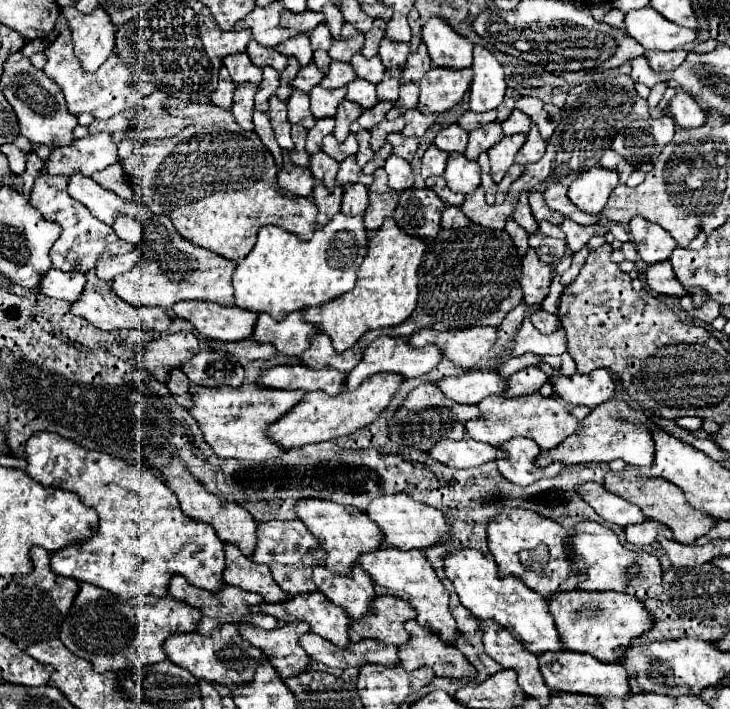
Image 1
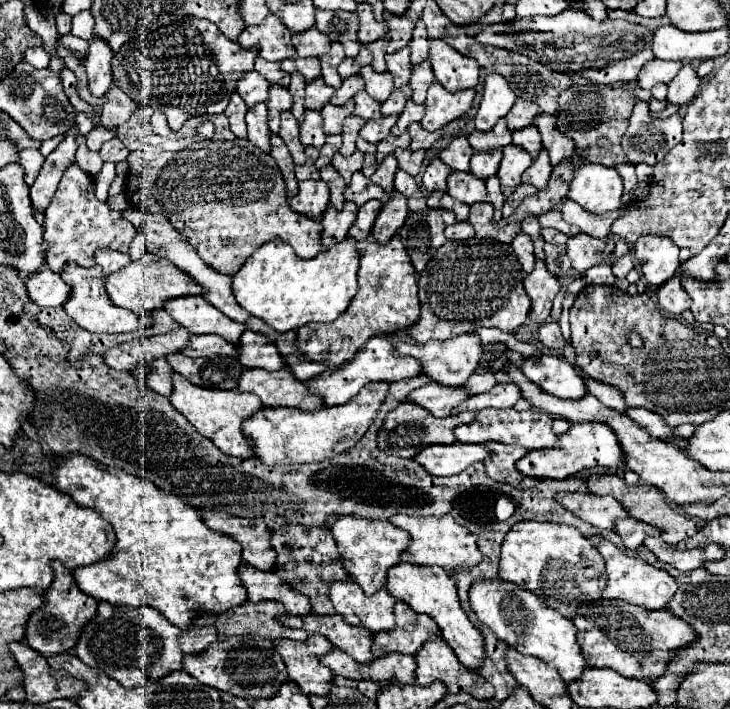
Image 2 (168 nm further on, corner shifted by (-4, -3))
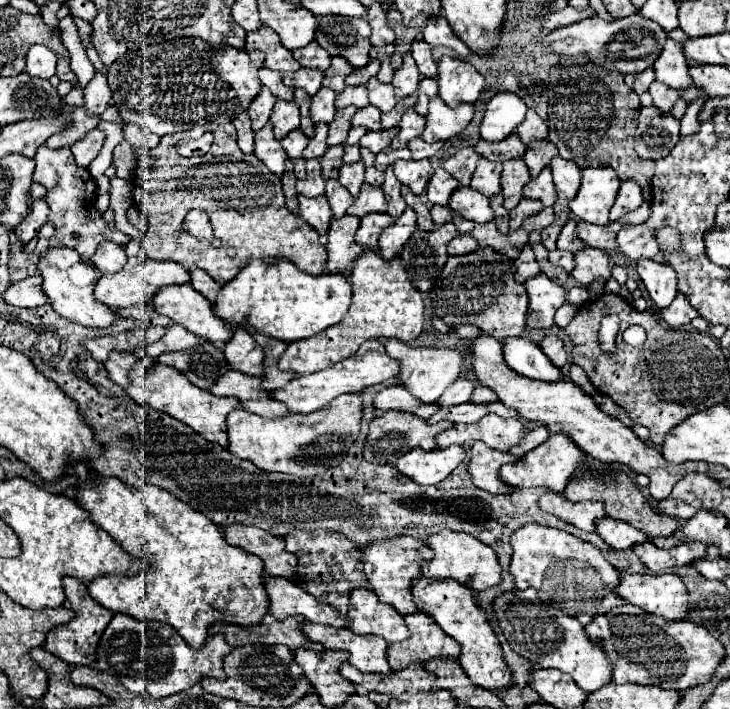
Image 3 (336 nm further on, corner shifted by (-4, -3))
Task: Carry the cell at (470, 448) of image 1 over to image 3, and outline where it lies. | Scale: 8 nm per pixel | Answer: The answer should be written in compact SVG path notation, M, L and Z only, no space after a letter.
M459 445L447 447L447 449L433 449L433 451L421 451L413 449L399 457L397 469L403 475L409 475L419 485L435 485L443 481L457 465L461 465L465 459L465 449Z

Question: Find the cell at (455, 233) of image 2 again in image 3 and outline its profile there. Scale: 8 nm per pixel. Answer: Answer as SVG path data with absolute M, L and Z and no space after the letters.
M457 235L449 241L449 247L447 247L447 253L449 255L461 255L461 253L471 253L475 251L479 245L477 241L471 237L471 235Z

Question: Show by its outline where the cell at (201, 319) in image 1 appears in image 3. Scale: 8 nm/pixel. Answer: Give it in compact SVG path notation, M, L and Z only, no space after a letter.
M173 285L157 291L153 305L157 313L171 317L177 325L211 343L227 343L233 329L213 313L211 303L191 285Z

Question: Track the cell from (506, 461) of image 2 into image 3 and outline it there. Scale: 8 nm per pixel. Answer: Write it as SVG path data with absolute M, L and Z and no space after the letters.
M475 443L471 449L471 461L469 461L469 473L473 475L475 487L485 489L489 493L513 493L517 487L507 487L507 483L499 479L499 469L501 465L513 463L515 459L519 457L485 447L483 443Z

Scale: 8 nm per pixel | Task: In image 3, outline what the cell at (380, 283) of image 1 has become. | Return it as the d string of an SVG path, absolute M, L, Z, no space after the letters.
M373 249L363 251L363 255L355 261L351 271L351 287L353 301L351 307L337 323L337 327L329 327L329 331L321 331L321 335L313 335L313 339L301 339L301 343L291 343L281 355L279 369L295 371L299 375L323 371L347 357L353 357L359 345L371 337L375 339L399 339L413 341L423 331L425 321L425 303L421 293L409 283L405 269L401 267L401 257L381 259Z

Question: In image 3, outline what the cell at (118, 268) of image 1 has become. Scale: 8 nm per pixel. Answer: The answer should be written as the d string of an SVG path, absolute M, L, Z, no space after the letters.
M105 241L97 247L95 255L93 255L93 265L101 271L101 273L117 273L125 267L127 255L125 249L119 247L117 243Z

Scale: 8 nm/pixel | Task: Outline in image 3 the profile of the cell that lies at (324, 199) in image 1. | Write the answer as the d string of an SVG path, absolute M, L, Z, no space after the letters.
M343 215L341 219L333 219L327 231L327 271L345 271L363 253L363 247L353 241L357 227L359 217Z

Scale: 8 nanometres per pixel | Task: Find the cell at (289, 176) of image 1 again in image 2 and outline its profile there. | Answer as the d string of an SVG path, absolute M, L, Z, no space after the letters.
M299 181L297 197L289 197L293 211L319 219L329 207L329 187L325 181Z

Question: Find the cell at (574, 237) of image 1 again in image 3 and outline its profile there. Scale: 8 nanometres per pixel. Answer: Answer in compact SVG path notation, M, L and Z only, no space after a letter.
M583 247L581 251L575 253L575 269L571 271L571 275L579 285L589 285L597 277L609 279L613 263L615 261L609 253L597 251L591 247Z

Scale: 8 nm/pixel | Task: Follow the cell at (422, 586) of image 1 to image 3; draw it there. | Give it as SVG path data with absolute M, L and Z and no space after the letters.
M417 577L413 581L411 595L413 595L413 601L415 601L417 609L427 613L435 623L439 623L439 627L449 637L453 637L461 645L459 663L461 663L465 675L469 675L469 679L473 683L477 683L479 687L491 689L491 691L505 689L513 683L511 673L509 673L509 669L503 661L501 645L499 645L493 629L489 627L485 611L475 603L473 591L469 587L461 587L461 583L457 583L453 579Z

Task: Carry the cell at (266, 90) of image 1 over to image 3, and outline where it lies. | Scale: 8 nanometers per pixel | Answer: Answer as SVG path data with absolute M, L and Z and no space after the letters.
M277 101L271 113L273 123L273 131L275 131L275 139L283 139L291 129L299 127L299 107L295 101Z

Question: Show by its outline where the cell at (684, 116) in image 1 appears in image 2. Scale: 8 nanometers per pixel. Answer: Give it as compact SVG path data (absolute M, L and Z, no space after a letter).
M683 65L679 69L679 73L673 77L673 81L669 81L669 89L667 89L667 101L669 103L677 103L677 105L687 105L697 89L699 89L701 81L697 77L697 71L691 65Z

